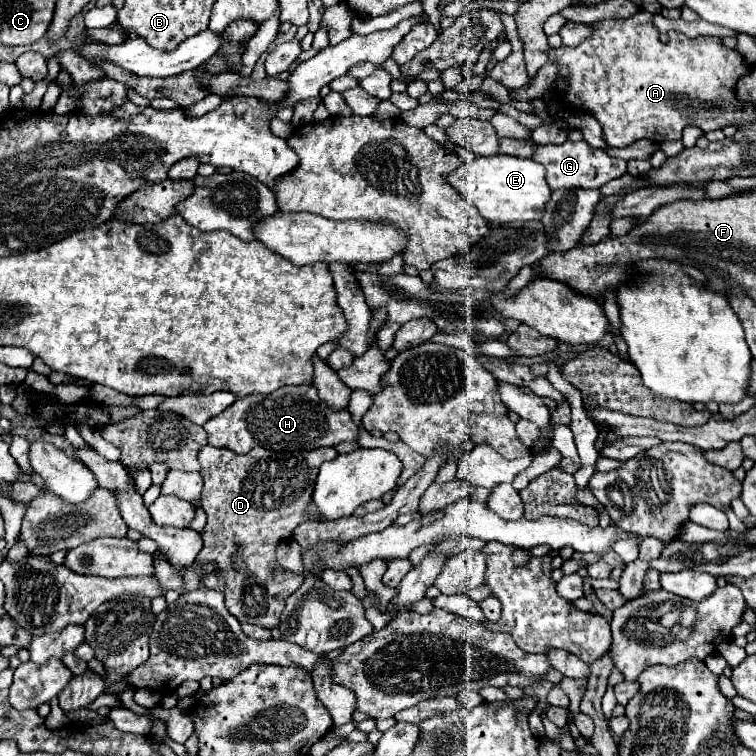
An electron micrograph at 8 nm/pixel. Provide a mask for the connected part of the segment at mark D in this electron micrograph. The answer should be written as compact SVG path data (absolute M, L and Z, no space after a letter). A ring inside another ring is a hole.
M211 445L203 447L199 453L201 475L203 475L203 493L201 493L201 507L207 513L207 525L203 529L205 547L197 555L197 563L217 563L217 571L221 575L209 575L205 579L205 587L213 587L225 593L225 607L231 615L235 615L241 623L255 623L261 627L277 627L285 601L297 587L303 583L303 575L295 575L289 571L279 571L281 565L277 563L275 549L281 541L293 537L297 525L305 521L325 521L325 519L309 519L305 515L305 507L313 495L313 487L317 481L317 471L321 463L335 459L339 453L333 447L327 449L313 449L301 453L275 453L263 447L255 447L245 455L237 455L229 449L215 449Z

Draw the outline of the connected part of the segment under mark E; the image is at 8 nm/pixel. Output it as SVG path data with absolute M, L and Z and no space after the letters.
M509 155L475 157L471 163L463 163L459 169L447 175L447 183L453 185L489 223L511 221L539 221L543 209L551 197L551 189L545 181L545 167L533 159L519 159Z

